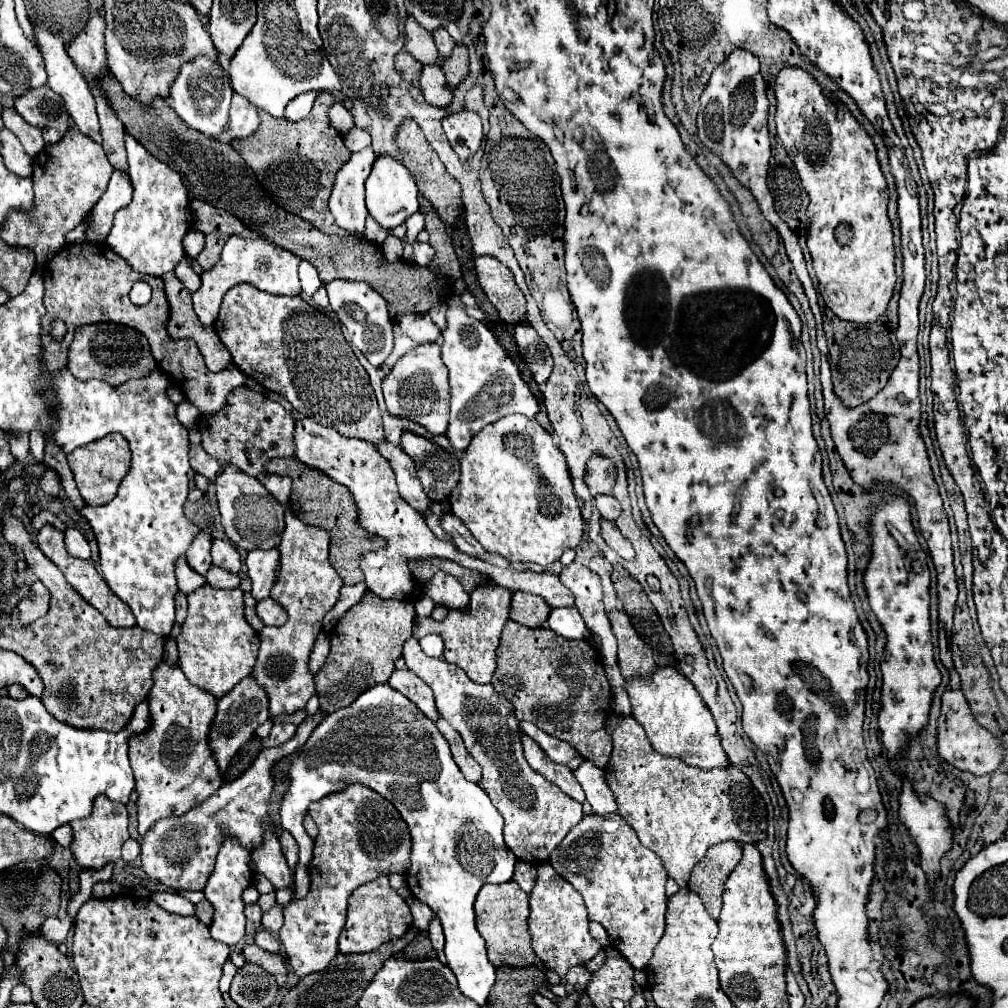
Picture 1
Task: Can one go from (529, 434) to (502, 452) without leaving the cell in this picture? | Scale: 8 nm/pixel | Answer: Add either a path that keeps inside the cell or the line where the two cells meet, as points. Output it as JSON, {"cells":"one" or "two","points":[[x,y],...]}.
{"cells":"one","points":[[518,465]]}

